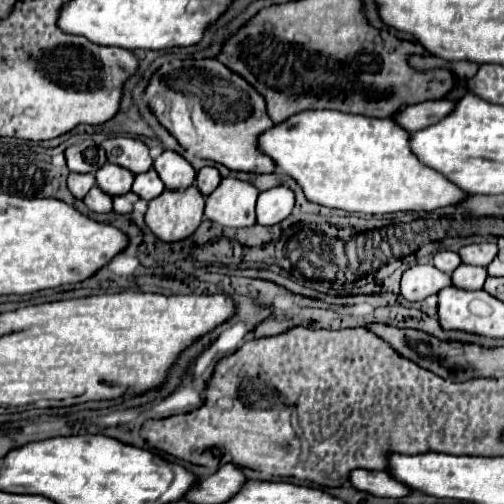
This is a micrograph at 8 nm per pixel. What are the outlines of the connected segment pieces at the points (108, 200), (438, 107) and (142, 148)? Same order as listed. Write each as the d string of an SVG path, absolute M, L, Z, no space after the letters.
M92 187L90 193L84 197L84 203L94 213L110 213L112 211L112 197L104 193L100 187Z
M432 99L432 101L422 101L422 103L416 103L416 105L408 105L400 113L394 113L390 119L396 121L402 129L412 133L412 131L420 131L422 127L440 121L444 117L444 113L446 115L450 113L452 107L454 107L454 101Z
M110 137L102 143L106 157L110 163L120 165L134 175L146 173L152 167L152 157L148 153L148 147L138 139L128 137Z

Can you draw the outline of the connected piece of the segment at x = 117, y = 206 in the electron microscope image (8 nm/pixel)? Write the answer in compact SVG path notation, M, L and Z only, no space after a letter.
M126 193L126 195L114 197L114 211L116 211L116 213L122 213L122 215L132 213L134 203L136 203L138 199L140 199L140 197L138 197L136 193Z

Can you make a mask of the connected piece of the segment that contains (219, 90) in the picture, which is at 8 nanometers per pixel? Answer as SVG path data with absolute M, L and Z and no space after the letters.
M172 59L150 77L144 99L160 125L194 157L208 159L230 171L272 173L270 157L256 149L256 137L274 123L266 115L262 95L216 59Z

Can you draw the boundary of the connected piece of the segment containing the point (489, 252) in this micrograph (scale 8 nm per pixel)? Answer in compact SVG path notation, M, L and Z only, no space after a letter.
M480 243L480 245L466 245L458 251L458 255L462 257L462 263L468 265L478 265L478 267L488 267L492 263L492 259L496 257L498 247L496 243Z

